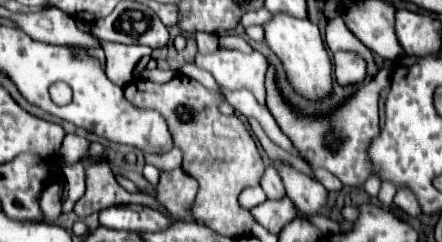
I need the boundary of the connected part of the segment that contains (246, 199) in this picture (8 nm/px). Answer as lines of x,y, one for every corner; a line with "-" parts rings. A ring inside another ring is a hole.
261,186
245,188
245,190
241,192
241,196
239,196
241,206
247,208
247,210
251,210
253,206
257,206
257,204
261,204
261,202
265,202
265,200
267,200
267,196
265,196
265,192
263,192

